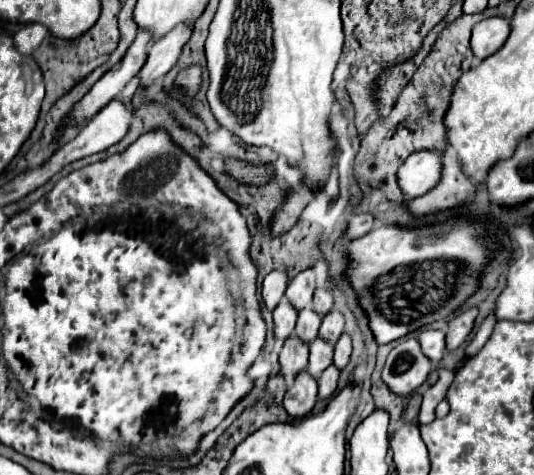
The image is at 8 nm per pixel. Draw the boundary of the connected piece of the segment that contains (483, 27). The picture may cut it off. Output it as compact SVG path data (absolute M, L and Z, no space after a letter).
M487 17L473 27L471 47L477 59L485 59L493 55L509 37L511 21L505 17Z

